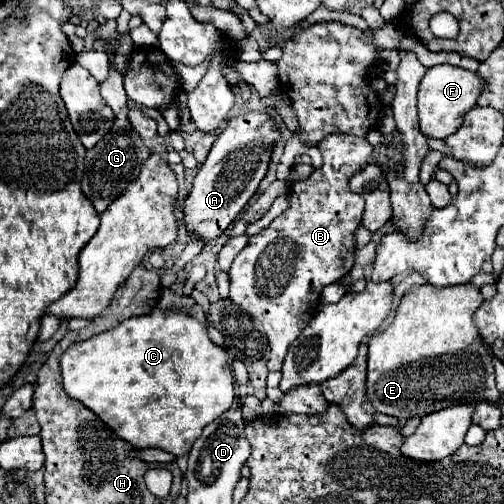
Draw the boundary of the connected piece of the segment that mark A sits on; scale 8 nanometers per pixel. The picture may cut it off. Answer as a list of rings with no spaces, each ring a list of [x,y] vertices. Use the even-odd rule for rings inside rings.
[[[249,111],[229,119],[225,131],[217,137],[205,163],[201,165],[183,203],[183,221],[193,235],[213,241],[227,229],[227,225],[243,211],[267,175],[271,151],[279,141],[279,123],[269,113]]]

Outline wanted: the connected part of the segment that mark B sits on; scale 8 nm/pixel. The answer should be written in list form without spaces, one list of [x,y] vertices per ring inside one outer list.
[[[333,133],[321,141],[323,167],[313,171],[309,179],[295,183],[289,191],[291,207],[277,217],[265,231],[251,235],[249,243],[243,251],[233,259],[229,267],[231,289],[229,299],[259,319],[265,327],[269,339],[269,371],[281,371],[283,357],[289,345],[301,335],[301,331],[311,323],[321,299],[321,291],[325,285],[341,281],[355,263],[355,229],[361,225],[363,217],[363,197],[349,191],[349,179],[363,165],[369,163],[373,147],[363,137]]]

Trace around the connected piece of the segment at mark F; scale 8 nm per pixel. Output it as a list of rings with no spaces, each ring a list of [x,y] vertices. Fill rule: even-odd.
[[[451,65],[429,67],[419,83],[419,93],[417,93],[421,133],[433,139],[447,139],[449,135],[453,135],[461,127],[463,115],[475,107],[481,91],[483,91],[483,79],[473,71]]]

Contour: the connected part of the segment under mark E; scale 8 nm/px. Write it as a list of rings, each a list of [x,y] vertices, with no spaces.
[[[473,283],[455,287],[415,285],[397,307],[393,323],[379,335],[369,339],[369,369],[367,369],[367,397],[379,413],[387,413],[405,423],[411,417],[425,417],[433,411],[457,403],[499,403],[501,393],[495,387],[495,369],[487,349],[481,345],[481,335],[473,323],[473,313],[483,303],[479,287]]]

